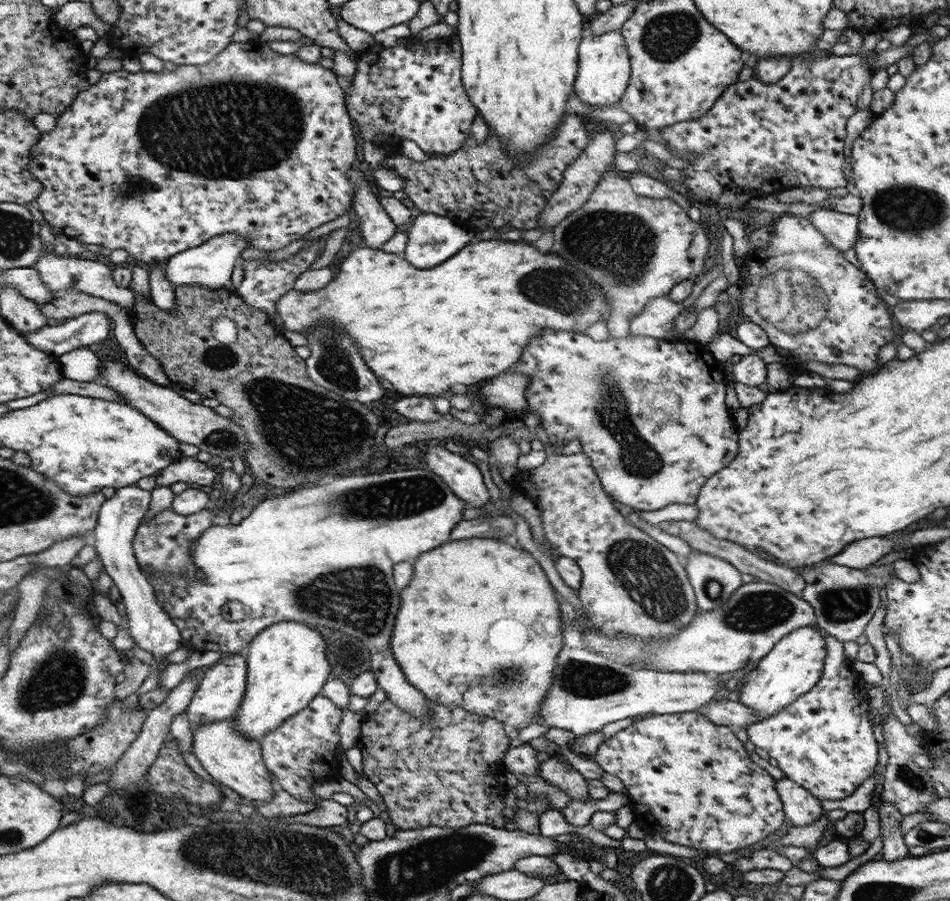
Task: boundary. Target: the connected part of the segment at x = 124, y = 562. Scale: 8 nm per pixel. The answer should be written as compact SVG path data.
M136 484L116 488L116 493L106 499L99 512L93 544L103 564L103 570L111 576L114 584L119 588L126 606L130 637L136 646L149 652L158 664L162 664L162 666L154 666L154 669L163 671L170 664L167 656L185 643L181 638L180 630L158 603L155 590L138 564L133 549L134 535L149 510L150 501L151 492L137 487Z

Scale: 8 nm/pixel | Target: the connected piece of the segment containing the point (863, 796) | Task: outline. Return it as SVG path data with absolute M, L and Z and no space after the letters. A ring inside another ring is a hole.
M877 763L872 776L866 778L850 796L846 796L846 798L842 798L842 800L822 800L822 808L826 811L842 809L847 812L863 813L872 804L872 793L876 788L877 780L884 779L884 777L881 776L882 773L883 768Z

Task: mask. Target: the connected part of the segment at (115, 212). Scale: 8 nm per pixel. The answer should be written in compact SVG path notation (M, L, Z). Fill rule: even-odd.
M260 39L234 41L234 44L230 44L214 60L203 65L177 65L176 70L164 68L160 72L141 70L130 73L122 68L102 73L98 82L85 86L84 90L76 95L68 110L57 116L53 131L42 133L42 139L33 148L29 170L43 184L43 191L36 203L45 221L54 229L81 243L99 244L110 250L122 248L134 260L147 267L162 264L166 258L170 259L179 252L196 248L226 232L243 234L243 237L249 240L249 246L256 250L274 252L288 246L294 240L304 238L310 230L326 222L332 222L346 210L350 210L352 204L350 170L355 167L356 146L360 145L354 140L352 119L349 112L346 112L344 90L330 70L326 70L319 63L304 62L295 54L284 55L274 52L274 49Z

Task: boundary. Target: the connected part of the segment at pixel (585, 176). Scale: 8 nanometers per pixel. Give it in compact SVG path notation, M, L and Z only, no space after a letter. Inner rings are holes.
M610 131L599 133L596 138L590 141L581 158L565 172L565 179L561 186L558 187L558 190L549 200L545 211L539 216L539 226L537 226L537 228L554 228L561 220L564 220L566 216L572 214L572 212L576 212L576 210L579 210L586 204L592 192L595 192L596 185L600 182L602 176L606 172L610 172L608 169L610 169L615 162L617 151L616 148L614 148L614 143L614 133Z

